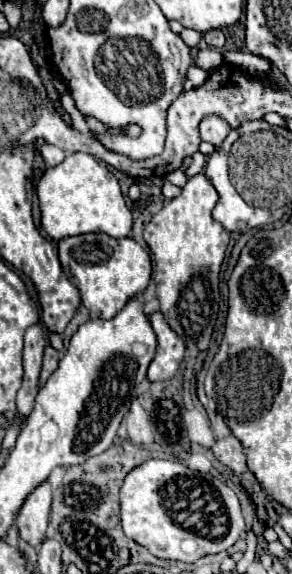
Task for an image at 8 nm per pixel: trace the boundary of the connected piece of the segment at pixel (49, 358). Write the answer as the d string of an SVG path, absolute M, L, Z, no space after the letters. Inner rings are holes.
M50 345L46 347L46 351L44 351L44 365L42 365L42 373L40 373L40 387L44 387L46 385L46 381L48 381L48 377L56 371L56 367L58 367L58 361L60 361L60 353L58 351L54 351Z

